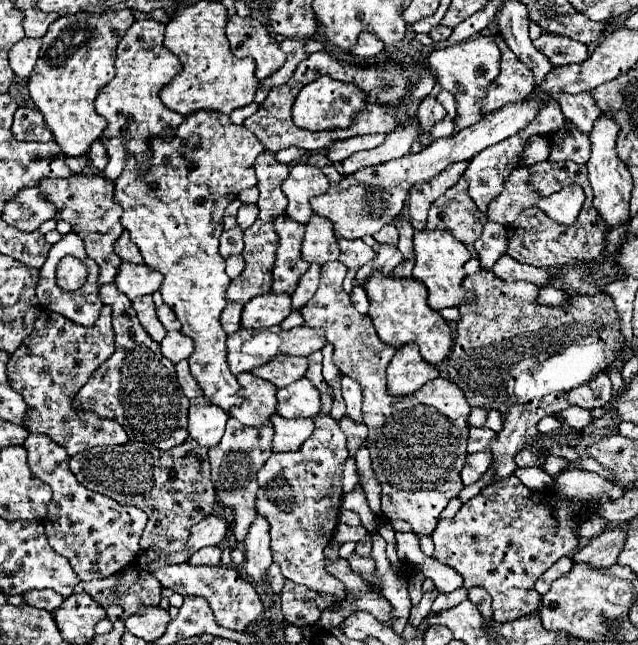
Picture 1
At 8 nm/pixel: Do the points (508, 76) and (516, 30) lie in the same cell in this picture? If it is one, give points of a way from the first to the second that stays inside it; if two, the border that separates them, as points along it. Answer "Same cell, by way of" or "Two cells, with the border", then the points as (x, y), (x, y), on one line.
Two cells, with the border (499, 32), (501, 32), (501, 35), (504, 35), (505, 43), (508, 43), (509, 49), (516, 53), (517, 57), (530, 67)

